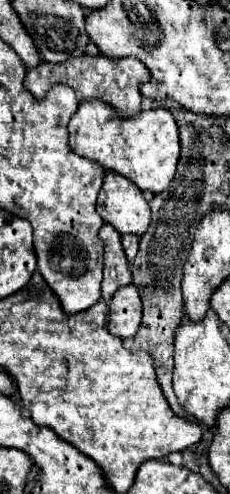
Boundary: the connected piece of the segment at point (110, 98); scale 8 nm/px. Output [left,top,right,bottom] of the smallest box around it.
[25,56,151,116]

